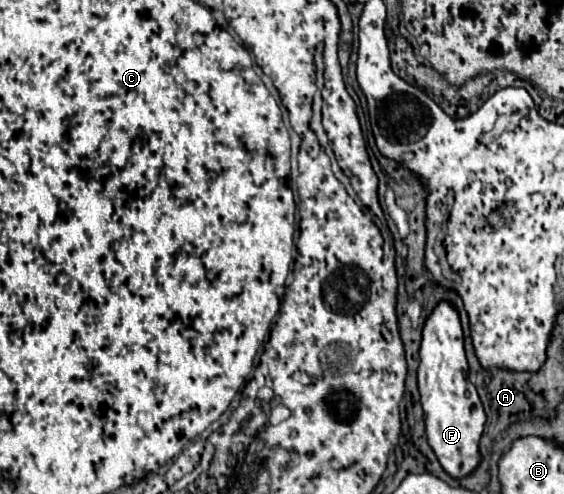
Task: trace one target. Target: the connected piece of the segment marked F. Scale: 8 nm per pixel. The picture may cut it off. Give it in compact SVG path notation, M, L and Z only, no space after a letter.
M440 302L422 328L418 374L428 444L452 478L466 478L480 466L482 460L478 444L484 434L486 414L476 388L468 380L468 360L464 354L460 316L448 302Z

